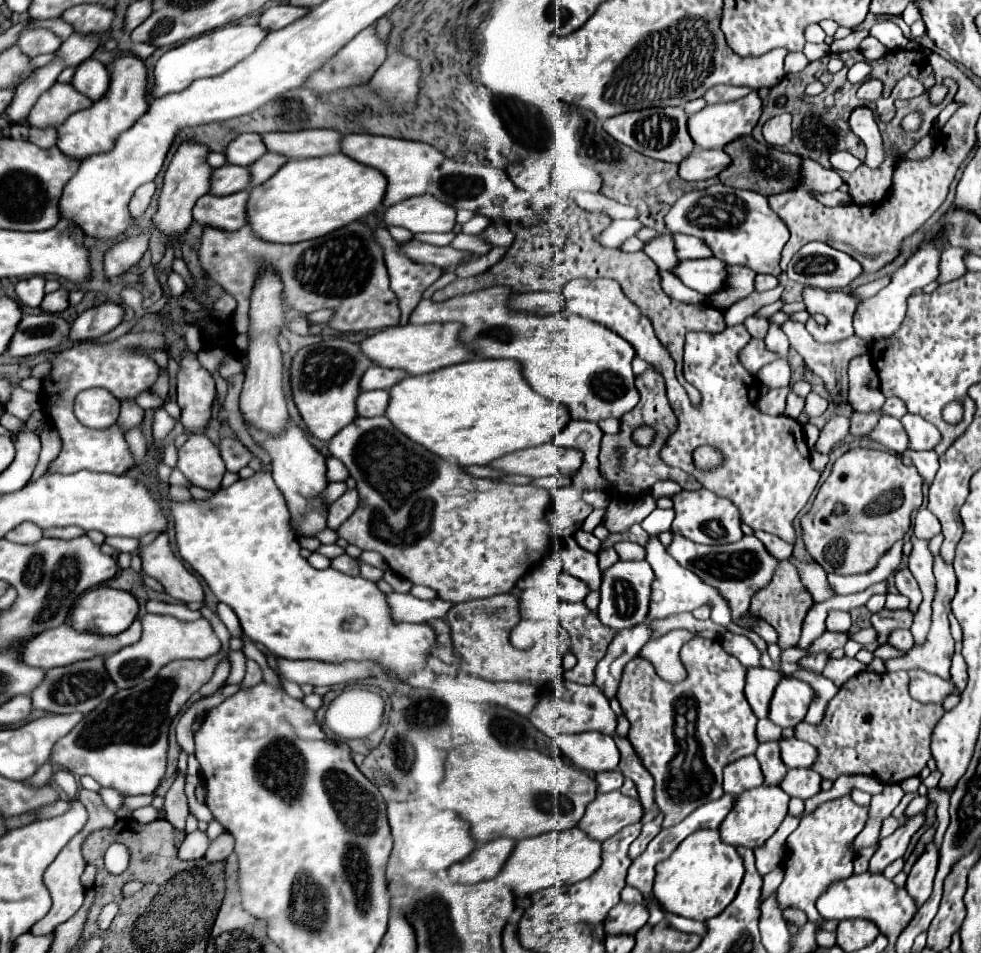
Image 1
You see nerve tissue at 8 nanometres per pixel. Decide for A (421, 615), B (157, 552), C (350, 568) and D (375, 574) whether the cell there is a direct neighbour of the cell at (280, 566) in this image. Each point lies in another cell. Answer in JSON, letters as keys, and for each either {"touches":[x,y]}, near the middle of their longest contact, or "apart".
{"A":{"touches":[398,621]},"B":{"touches":[181,558]},"C":{"touches":[343,572]},"D":{"touches":[367,578]}}

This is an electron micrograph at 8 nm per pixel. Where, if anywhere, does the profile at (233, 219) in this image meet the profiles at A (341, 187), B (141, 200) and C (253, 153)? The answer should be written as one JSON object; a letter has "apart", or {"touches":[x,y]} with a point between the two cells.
{"A":{"touches":[246,205]},"B":"apart","C":"apart"}

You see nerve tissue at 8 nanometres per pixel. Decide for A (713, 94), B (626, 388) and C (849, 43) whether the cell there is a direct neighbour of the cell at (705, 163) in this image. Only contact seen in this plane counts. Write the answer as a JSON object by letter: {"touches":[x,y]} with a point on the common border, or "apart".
{"A":"apart","B":"apart","C":"apart"}

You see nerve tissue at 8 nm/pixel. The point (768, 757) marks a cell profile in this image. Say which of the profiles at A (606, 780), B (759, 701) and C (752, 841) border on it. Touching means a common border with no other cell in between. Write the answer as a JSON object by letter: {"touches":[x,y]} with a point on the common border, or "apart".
{"A":"apart","B":"apart","C":{"touches":[772,785]}}

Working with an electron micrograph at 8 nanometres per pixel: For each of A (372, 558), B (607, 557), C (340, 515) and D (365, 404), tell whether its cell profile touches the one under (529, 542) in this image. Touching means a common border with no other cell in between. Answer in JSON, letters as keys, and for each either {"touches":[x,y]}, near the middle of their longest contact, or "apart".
{"A":{"touches":[380,554]},"B":"apart","C":{"touches":[355,509]},"D":{"touches":[371,416]}}

